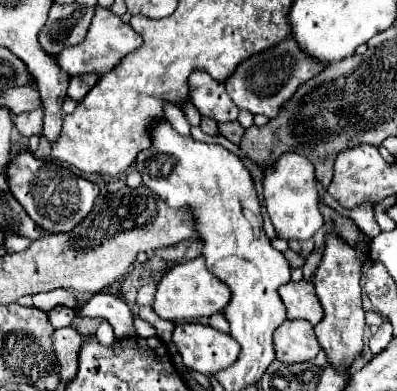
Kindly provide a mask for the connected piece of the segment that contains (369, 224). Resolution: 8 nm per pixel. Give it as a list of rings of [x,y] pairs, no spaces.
[[[325,194],[324,201],[328,206],[336,209],[340,214],[352,218],[369,239],[373,239],[381,232],[375,220],[372,203],[364,203],[364,205],[361,205],[358,209],[344,209],[328,194]]]

